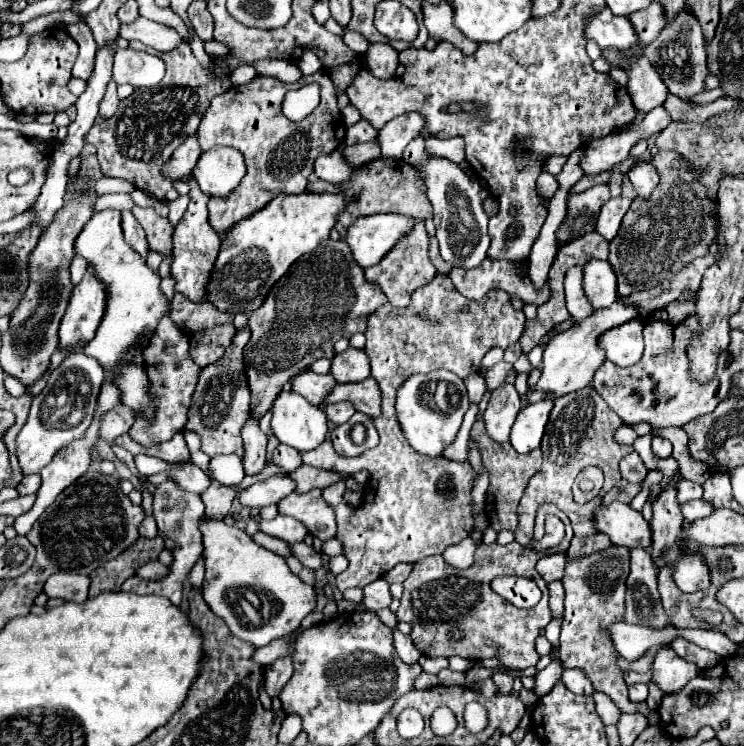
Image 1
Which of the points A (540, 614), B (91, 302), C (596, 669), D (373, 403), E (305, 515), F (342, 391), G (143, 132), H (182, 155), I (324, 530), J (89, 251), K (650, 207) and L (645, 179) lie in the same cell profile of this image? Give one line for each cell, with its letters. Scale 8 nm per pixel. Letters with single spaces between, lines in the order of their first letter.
A
B
C
D F
E I
G
H
J
K
L

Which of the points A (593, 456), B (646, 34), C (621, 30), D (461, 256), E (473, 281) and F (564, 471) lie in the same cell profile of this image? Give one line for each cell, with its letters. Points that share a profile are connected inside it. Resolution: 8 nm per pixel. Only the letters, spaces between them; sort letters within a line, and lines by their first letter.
A F
B
C
D
E

